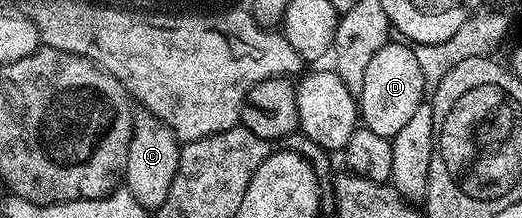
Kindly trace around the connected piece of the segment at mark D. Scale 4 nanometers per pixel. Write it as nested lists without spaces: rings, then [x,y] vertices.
[[[389,41],[365,69],[365,85],[357,97],[362,126],[373,129],[380,137],[394,139],[401,128],[413,118],[417,105],[425,101],[425,77],[422,76],[420,62],[411,45],[406,42]]]

